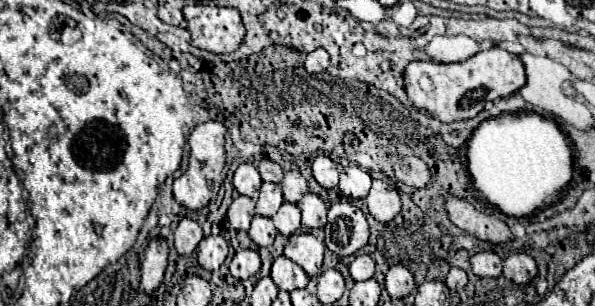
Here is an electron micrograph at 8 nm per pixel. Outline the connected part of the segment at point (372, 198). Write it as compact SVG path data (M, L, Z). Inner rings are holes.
M374 180L366 196L366 206L378 222L390 222L400 212L400 196L388 182Z

